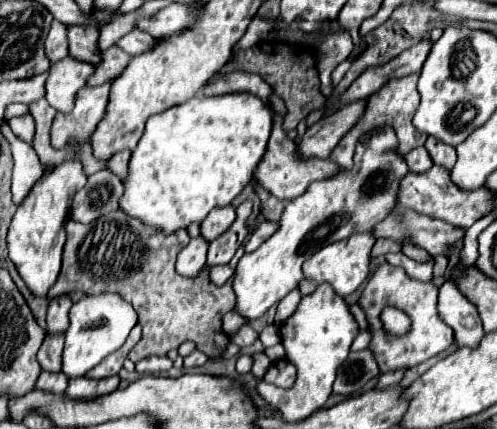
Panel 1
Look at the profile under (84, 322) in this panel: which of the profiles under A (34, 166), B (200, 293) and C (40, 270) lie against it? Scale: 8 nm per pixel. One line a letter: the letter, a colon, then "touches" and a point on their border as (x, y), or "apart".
A: apart
B: touches (121, 297)
C: apart

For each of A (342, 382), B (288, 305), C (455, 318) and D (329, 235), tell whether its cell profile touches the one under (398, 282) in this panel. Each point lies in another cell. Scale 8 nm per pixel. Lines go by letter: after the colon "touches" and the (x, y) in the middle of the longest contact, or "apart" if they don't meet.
A: touches (375, 359)
B: apart
C: touches (441, 318)
D: apart

